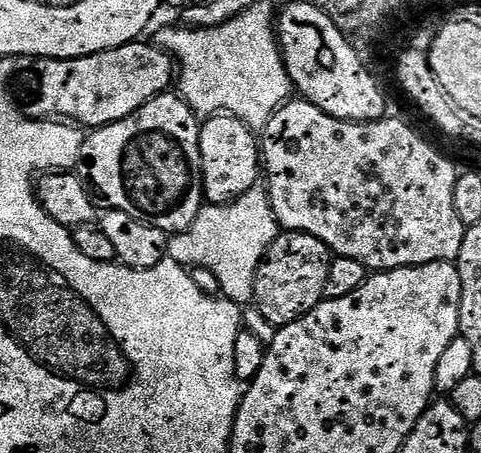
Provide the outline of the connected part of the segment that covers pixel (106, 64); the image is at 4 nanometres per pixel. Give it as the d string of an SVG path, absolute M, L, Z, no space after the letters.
M141 43L124 44L106 52L81 56L78 60L44 61L40 65L41 93L27 108L28 115L35 120L60 118L92 130L119 122L155 97L168 93L169 83L175 80L172 55L156 43Z

